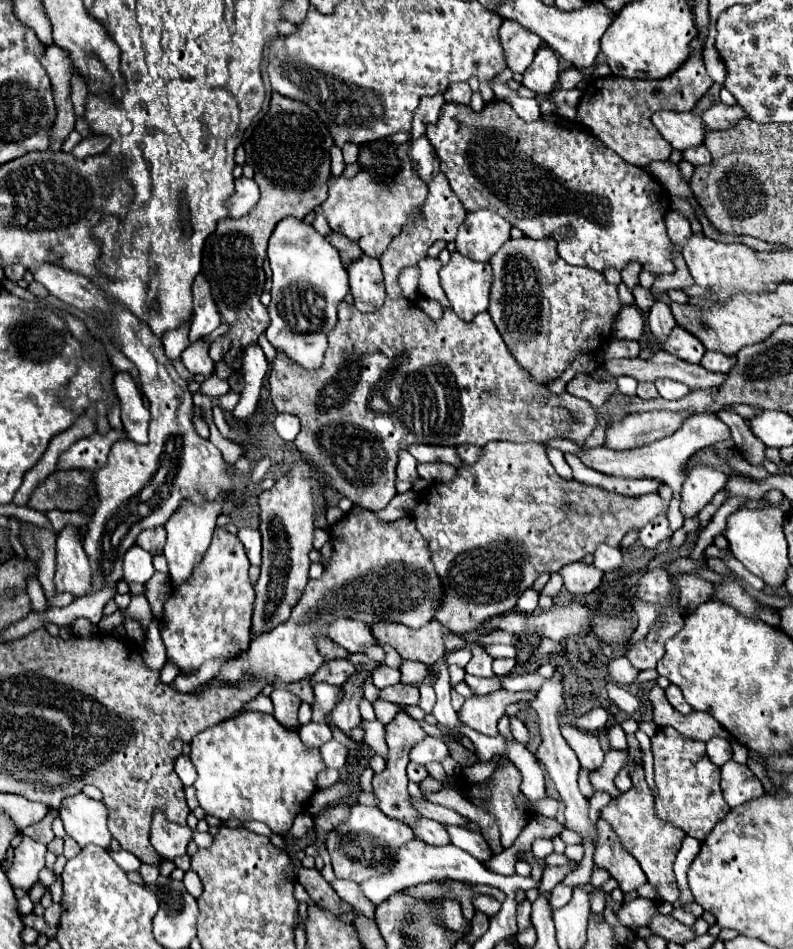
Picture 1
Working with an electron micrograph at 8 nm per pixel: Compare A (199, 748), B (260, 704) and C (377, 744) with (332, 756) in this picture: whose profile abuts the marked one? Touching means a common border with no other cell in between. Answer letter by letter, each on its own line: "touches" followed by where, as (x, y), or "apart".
A: touches (322, 758)
B: apart
C: apart

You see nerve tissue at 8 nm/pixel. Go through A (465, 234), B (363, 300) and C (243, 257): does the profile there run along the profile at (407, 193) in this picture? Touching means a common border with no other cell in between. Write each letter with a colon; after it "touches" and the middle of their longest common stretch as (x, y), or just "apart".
A: apart
B: touches (370, 255)
C: touches (327, 192)

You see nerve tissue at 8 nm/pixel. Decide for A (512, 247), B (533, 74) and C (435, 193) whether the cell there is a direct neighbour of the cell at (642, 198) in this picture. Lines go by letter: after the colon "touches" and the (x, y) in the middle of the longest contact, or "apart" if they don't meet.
A: touches (560, 255)
B: apart
C: touches (454, 191)

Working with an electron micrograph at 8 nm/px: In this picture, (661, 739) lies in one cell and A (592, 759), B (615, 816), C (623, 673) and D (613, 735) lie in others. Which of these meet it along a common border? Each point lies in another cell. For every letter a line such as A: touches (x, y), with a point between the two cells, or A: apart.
A: apart
B: touches (665, 820)
C: apart
D: apart

